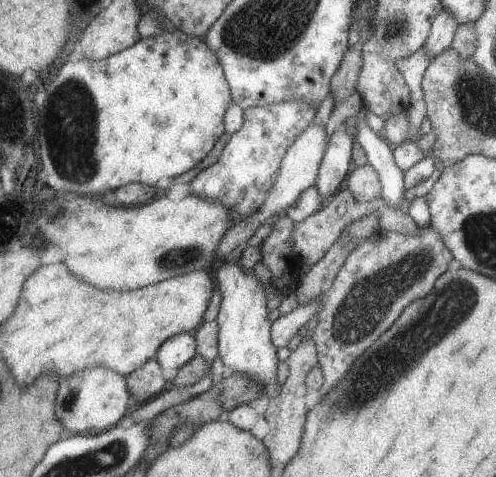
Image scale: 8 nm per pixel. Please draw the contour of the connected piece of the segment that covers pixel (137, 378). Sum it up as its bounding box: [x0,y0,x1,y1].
[126,359,164,404]

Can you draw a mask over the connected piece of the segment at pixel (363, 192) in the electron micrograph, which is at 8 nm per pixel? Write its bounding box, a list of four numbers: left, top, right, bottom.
[342,164,380,203]

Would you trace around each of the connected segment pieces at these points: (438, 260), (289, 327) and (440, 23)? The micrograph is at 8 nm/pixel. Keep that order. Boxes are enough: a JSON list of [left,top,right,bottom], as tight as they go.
[[308,226,451,398],[270,296,321,348],[422,7,457,59]]

